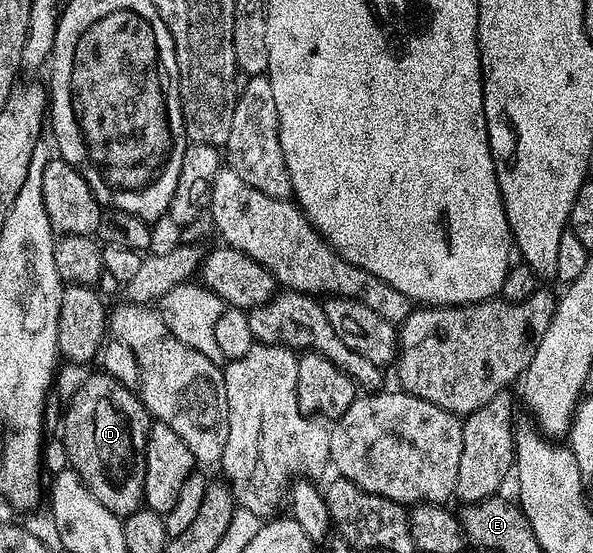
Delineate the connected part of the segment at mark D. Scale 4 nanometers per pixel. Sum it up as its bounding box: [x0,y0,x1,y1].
[62,372,150,516]

